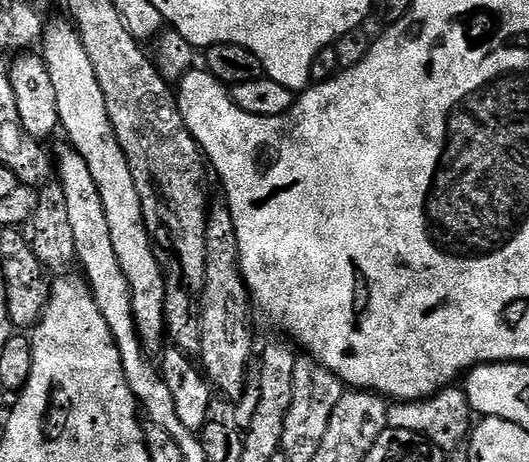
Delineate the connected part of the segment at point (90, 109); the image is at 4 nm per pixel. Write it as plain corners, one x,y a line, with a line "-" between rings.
66,18
45,25
40,41
40,55
46,61
48,74
52,78
52,86
56,90
56,106
58,107
58,122
61,131
63,133
66,131
67,138
71,140
67,141
72,145
74,151
82,155
84,162
88,162
88,170
98,187
98,193
104,206
104,214
108,218
108,234
112,234
112,247
116,250
120,270
124,270
124,278
130,287
134,325
142,340
143,349
150,354
161,353
164,348
162,339
165,341
168,336
166,278
162,274
160,256
154,247
154,241
151,240
148,230
144,226
140,194
136,194
136,182
132,178
130,163
120,146
112,122
108,118
108,106
104,102
104,90
100,90
100,82
96,82
96,70
92,70
92,58
88,58
82,45
82,39
78,36
77,28

